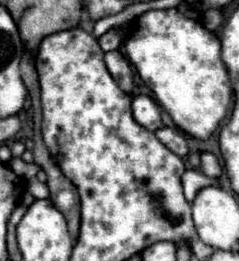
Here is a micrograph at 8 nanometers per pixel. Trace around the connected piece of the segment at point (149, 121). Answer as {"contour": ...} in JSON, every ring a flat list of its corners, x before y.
{"contour":[[147,95,133,97,133,117,139,125,143,125,149,131,157,131,161,127,161,115,157,103]]}

